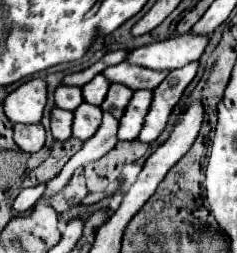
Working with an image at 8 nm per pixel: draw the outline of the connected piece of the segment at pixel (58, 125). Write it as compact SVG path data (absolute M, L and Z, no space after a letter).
M55 108L51 114L51 132L55 140L67 140L71 138L71 124L73 124L73 112Z

